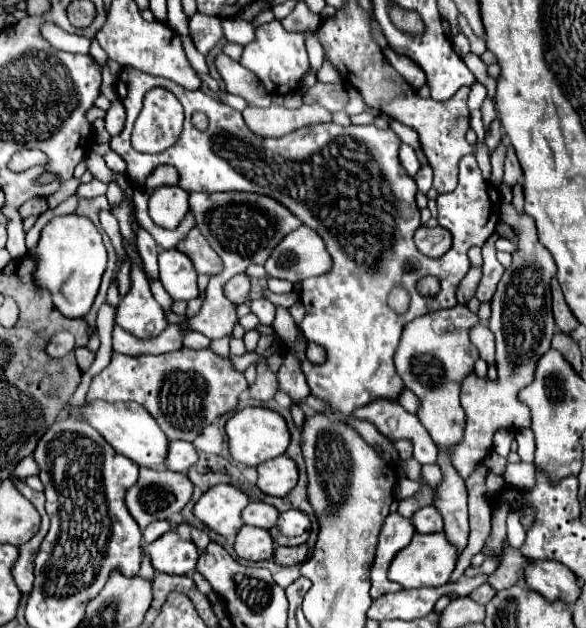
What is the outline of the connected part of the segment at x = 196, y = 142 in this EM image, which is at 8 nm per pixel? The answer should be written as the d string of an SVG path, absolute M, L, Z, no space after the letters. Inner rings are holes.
M124 67L122 73L118 75L116 91L118 91L120 101L126 107L126 127L120 135L112 137L112 151L116 151L128 163L126 173L134 185L144 185L146 175L150 175L158 165L174 165L180 173L180 187L186 189L188 193L192 193L192 191L204 191L204 193L244 191L244 193L268 195L268 197L280 201L280 205L284 205L294 217L298 217L304 225L308 225L322 237L326 251L332 257L332 269L326 275L304 279L302 291L300 291L300 301L306 309L306 317L302 321L302 333L308 341L314 341L326 349L324 365L304 365L302 367L312 395L328 401L340 413L352 413L354 409L368 405L376 399L396 401L398 393L402 391L404 385L394 369L392 357L398 347L402 327L420 315L456 305L456 287L460 285L460 281L464 279L464 275L470 269L468 249L474 245L482 247L486 243L486 239L484 239L486 227L488 227L488 233L492 235L496 223L500 220L498 213L500 212L499 204L502 204L500 193L496 187L484 181L484 177L478 169L476 157L474 155L462 157L458 187L452 193L440 195L436 199L438 223L440 223L440 227L448 229L452 233L452 237L456 237L456 239L444 256L434 259L422 255L414 245L414 231L421 226L420 209L416 207L416 201L414 201L418 187L416 187L414 179L400 165L398 149L400 149L402 141L396 137L396 133L392 129L376 129L370 125L340 127L336 123L324 123L324 125L302 127L284 137L264 139L264 137L254 135L246 127L240 111L224 105L222 101L212 99L210 95L202 93L200 89L188 91L174 81L166 81L162 77L150 77L146 73L138 73L138 69ZM152 87L164 87L170 93L174 93L178 97L178 101L182 103L184 115L186 115L184 131L182 131L178 145L174 145L158 155L138 153L130 145L130 131L134 125L134 119L138 117L138 113L143 107L145 94ZM194 111L204 111L208 115L210 125L206 131L198 131L192 127L190 117ZM424 275L434 275L440 279L442 289L436 297L420 297L418 295L416 283ZM396 285L402 285L410 293L410 305L408 305L406 313L396 313L394 309L388 307L388 295Z

